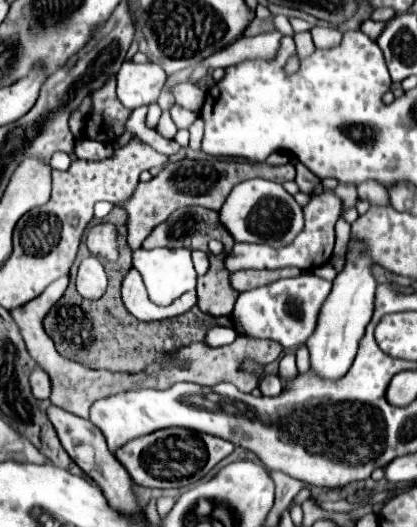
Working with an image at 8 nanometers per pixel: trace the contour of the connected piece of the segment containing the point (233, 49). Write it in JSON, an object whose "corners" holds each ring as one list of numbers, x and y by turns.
{"corners":[[265,32,253,38,239,38,237,42,233,42,231,46,223,48,221,52,209,56,203,60,203,64,207,68,227,68,227,66,235,66,243,60,253,60,253,58,263,58,269,60,275,56,277,48,279,48,279,40,281,40,281,32]]}

